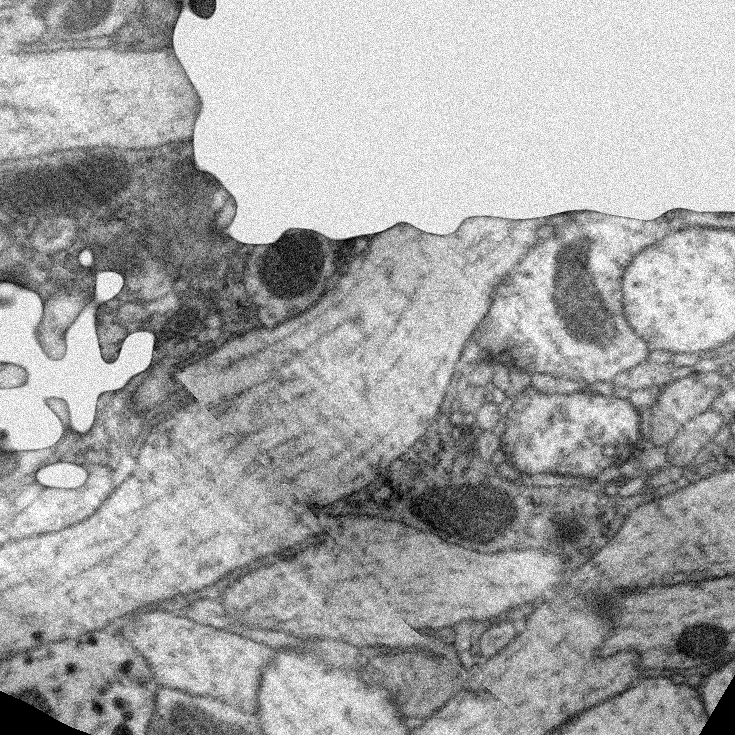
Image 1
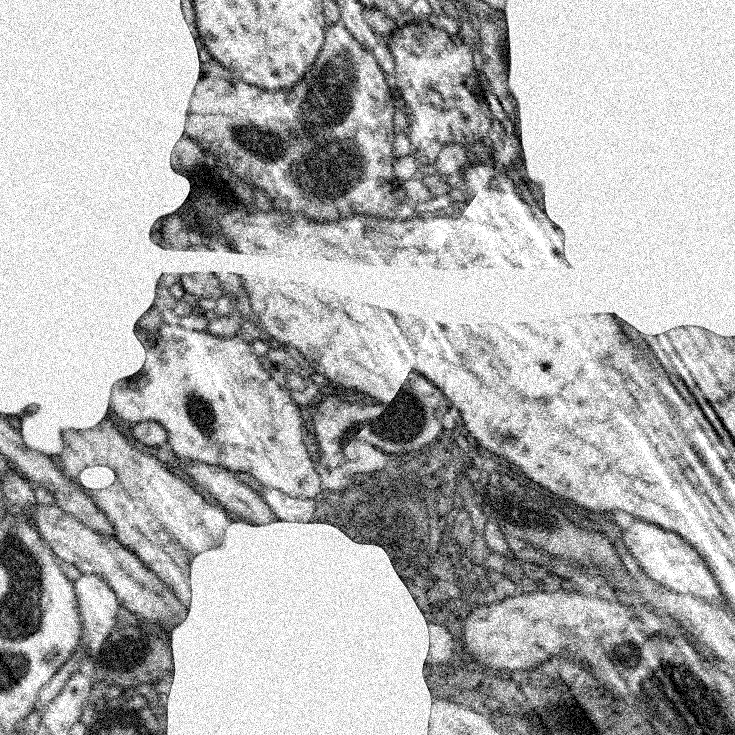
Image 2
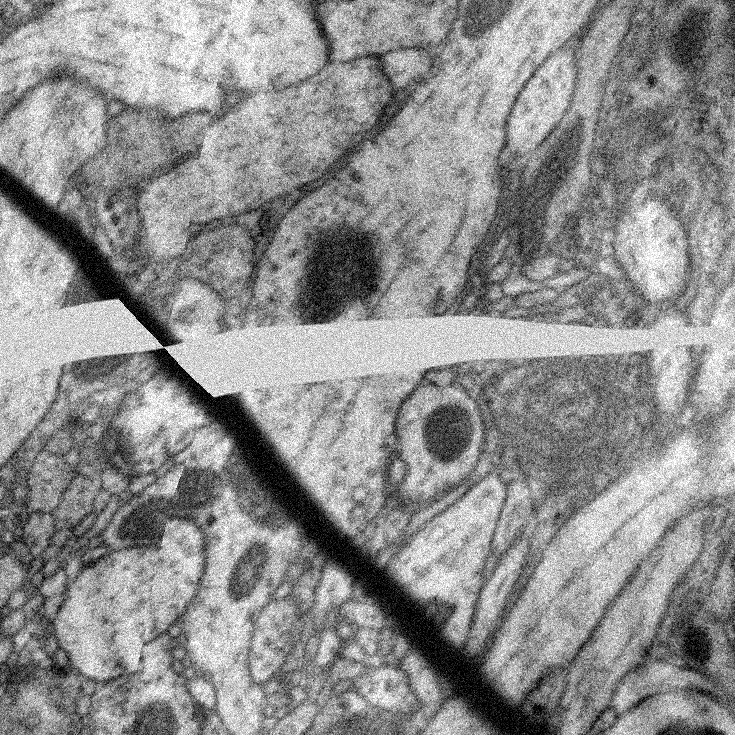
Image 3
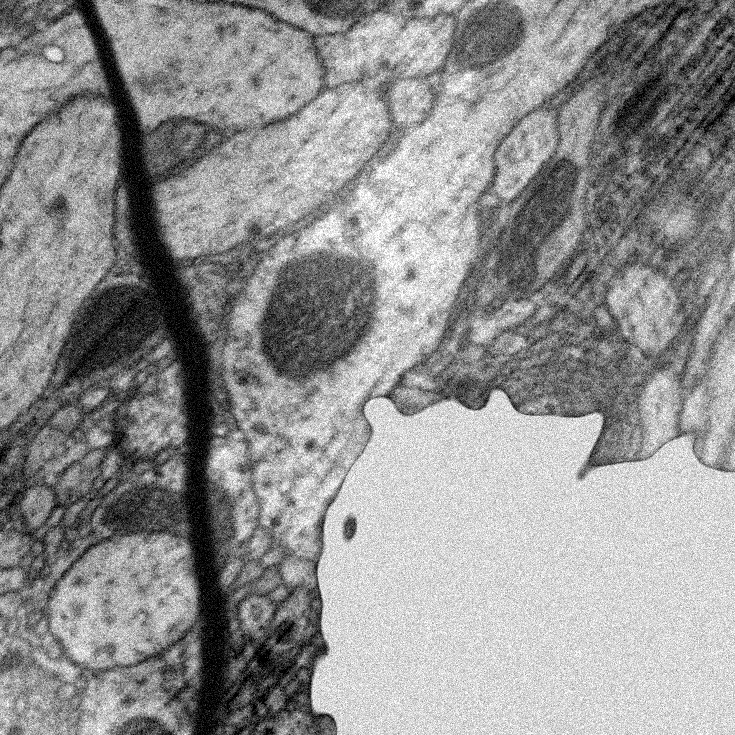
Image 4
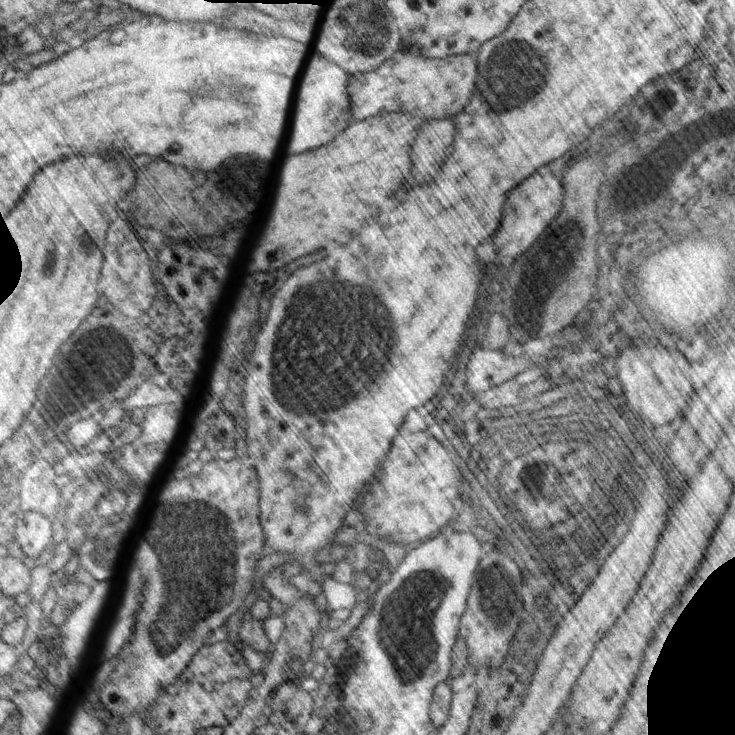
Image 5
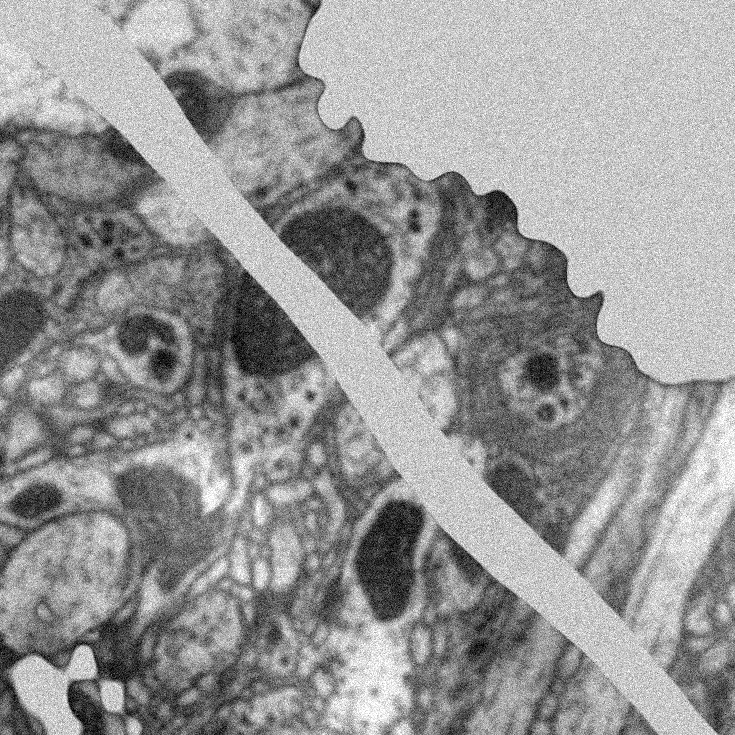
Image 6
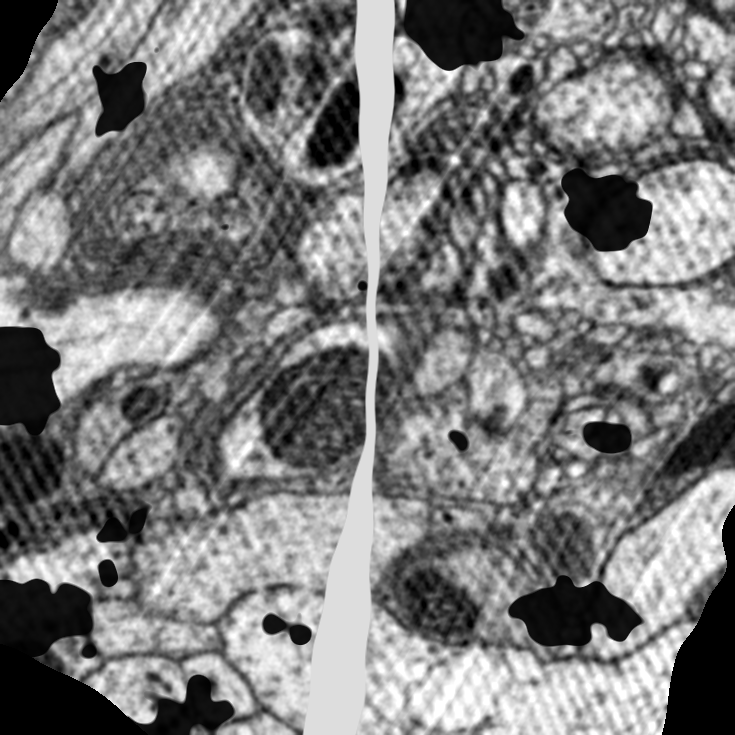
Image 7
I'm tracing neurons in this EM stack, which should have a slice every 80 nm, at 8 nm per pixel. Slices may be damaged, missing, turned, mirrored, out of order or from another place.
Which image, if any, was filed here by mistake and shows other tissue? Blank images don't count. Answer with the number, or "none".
none

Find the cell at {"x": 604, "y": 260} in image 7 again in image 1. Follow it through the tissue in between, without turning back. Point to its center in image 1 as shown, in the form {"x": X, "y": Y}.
{"x": 697, "y": 287}

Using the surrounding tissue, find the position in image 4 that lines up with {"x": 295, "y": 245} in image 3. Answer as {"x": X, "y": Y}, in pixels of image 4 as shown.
{"x": 265, "y": 291}

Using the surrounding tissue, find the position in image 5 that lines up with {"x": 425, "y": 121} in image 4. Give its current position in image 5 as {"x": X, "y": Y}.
{"x": 436, "y": 164}

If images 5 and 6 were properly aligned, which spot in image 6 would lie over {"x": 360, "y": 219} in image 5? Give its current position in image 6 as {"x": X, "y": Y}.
{"x": 334, "y": 151}

